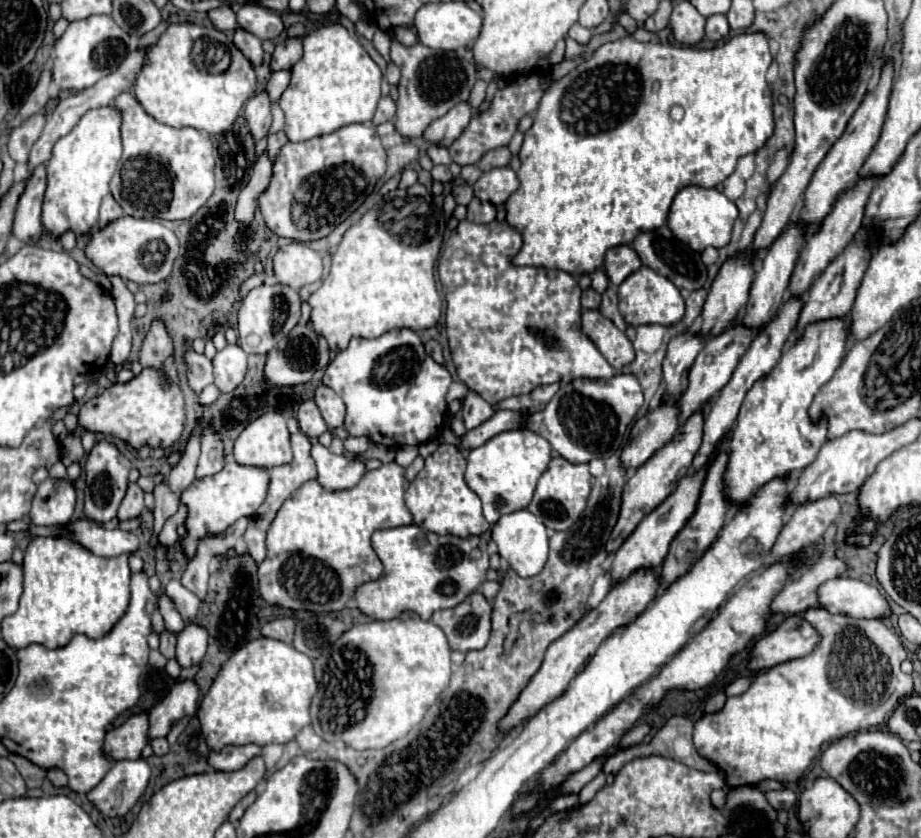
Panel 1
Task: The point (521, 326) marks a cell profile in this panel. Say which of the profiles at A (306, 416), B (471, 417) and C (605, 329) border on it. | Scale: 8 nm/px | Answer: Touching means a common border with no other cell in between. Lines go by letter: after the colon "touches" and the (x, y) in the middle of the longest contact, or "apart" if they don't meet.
A: apart
B: touches (481, 397)
C: touches (594, 344)

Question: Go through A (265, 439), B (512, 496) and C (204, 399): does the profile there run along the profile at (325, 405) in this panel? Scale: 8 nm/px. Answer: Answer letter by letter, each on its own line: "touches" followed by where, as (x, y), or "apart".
A: apart
B: apart
C: apart

